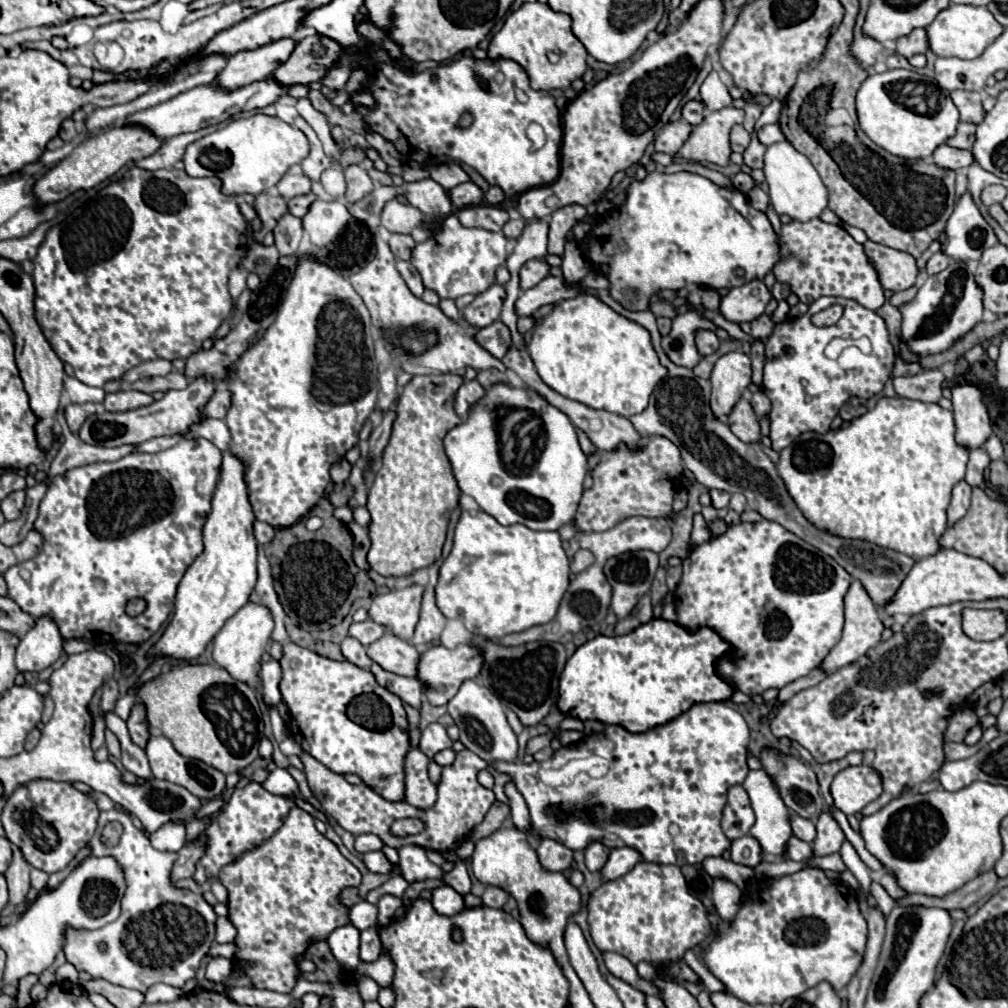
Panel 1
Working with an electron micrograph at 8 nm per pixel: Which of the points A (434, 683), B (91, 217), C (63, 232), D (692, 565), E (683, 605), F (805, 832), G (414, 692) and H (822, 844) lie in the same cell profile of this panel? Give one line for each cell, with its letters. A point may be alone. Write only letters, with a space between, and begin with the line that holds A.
A
B C
D E
F
G
H

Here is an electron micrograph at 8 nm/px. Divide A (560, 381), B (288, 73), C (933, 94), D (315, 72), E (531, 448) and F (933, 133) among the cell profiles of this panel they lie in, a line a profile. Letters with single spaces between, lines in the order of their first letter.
A
B D
C F
E

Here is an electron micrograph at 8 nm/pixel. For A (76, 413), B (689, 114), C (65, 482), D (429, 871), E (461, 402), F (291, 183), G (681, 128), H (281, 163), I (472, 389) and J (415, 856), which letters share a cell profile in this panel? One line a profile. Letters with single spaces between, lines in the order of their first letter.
A
B
C
D J
E I
F
G
H

